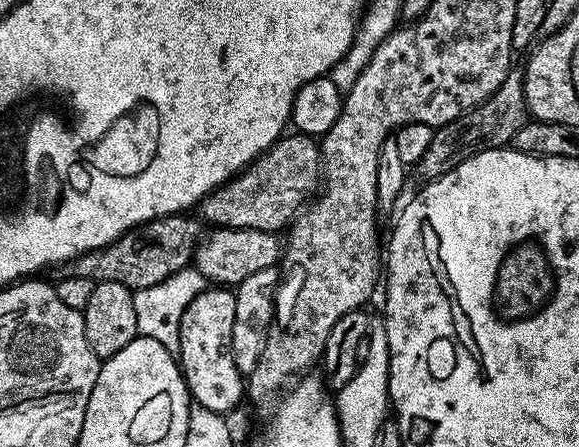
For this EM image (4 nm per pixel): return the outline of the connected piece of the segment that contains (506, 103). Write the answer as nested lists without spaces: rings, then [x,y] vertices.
[[[512,71],[507,74],[505,83],[501,83],[501,87],[497,87],[497,91],[490,97],[479,102],[474,109],[464,112],[451,124],[441,125],[435,129],[433,143],[429,143],[425,155],[421,155],[417,172],[423,179],[434,179],[448,173],[452,167],[459,164],[462,157],[472,157],[486,149],[502,149],[510,146],[513,135],[517,135],[517,131],[528,117],[522,72]]]

